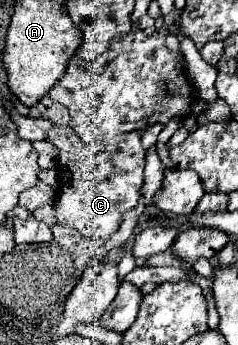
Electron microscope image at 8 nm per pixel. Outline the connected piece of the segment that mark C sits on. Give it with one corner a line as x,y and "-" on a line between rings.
53,126
45,140
59,148
61,186
55,200
57,222
75,228
91,240
109,238
115,234
123,222
123,214
135,208
141,198
145,170
141,132
131,132
125,140
117,140
115,146
97,154
93,154
93,146
83,144
69,126

